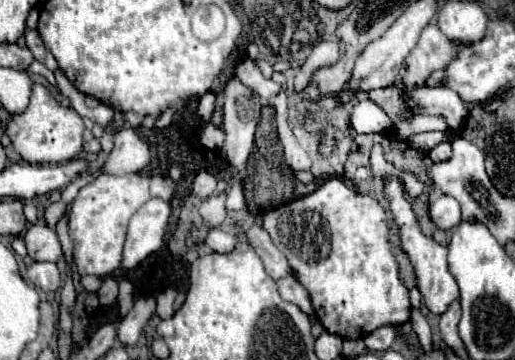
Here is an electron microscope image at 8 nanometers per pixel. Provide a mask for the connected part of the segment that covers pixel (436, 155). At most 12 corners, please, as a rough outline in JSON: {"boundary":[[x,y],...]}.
{"boundary":[[448,141],[428,151],[432,161],[446,161],[452,155]]}

